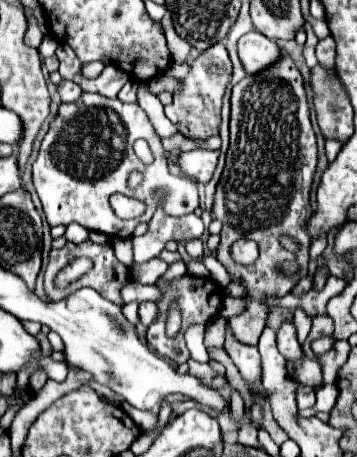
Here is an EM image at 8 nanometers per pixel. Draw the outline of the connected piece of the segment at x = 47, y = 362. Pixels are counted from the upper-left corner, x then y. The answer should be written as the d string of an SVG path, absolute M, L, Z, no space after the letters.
M41 354L39 368L43 368L47 372L47 376L51 380L55 380L55 382L63 382L67 378L67 372L69 372L69 364L67 362L53 362L49 356L43 356L43 354Z

